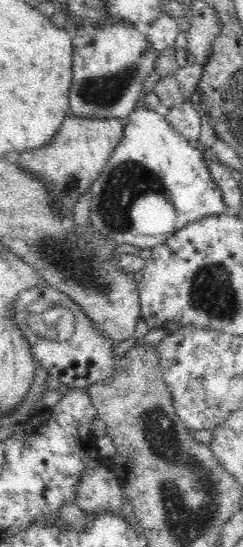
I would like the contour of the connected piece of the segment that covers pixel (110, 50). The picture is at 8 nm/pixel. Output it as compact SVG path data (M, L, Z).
M114 20L102 27L82 27L72 30L73 38L73 77L70 94L70 115L82 118L125 118L144 96L143 84L146 78L156 72L158 54L150 47L142 27L128 24L123 20Z

